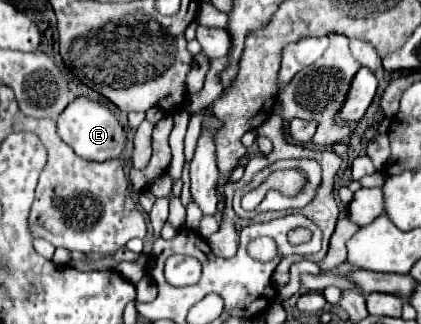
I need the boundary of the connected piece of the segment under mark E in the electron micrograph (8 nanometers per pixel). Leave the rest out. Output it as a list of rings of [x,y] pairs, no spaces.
[[[75,98],[57,118],[57,132],[65,144],[69,144],[77,156],[85,160],[95,160],[95,162],[105,162],[109,158],[117,158],[123,148],[125,148],[125,130],[117,122],[115,114],[93,100],[87,98]]]

